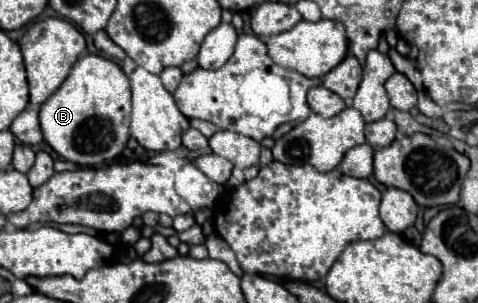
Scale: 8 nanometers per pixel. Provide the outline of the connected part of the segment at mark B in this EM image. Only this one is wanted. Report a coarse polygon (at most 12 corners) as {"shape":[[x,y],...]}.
{"shape":[[81,56],[39,108],[45,142],[79,166],[129,140],[129,78]]}

